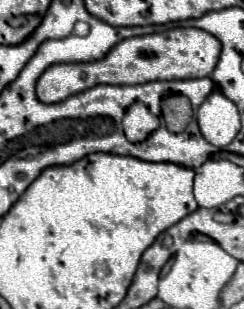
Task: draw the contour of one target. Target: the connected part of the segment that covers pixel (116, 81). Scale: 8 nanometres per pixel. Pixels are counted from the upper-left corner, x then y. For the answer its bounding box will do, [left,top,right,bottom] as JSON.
[36,27,220,103]

